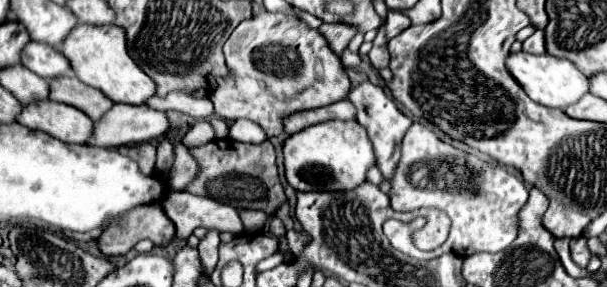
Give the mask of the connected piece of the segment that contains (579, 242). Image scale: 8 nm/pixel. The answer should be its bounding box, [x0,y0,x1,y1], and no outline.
[569,237,591,267]

